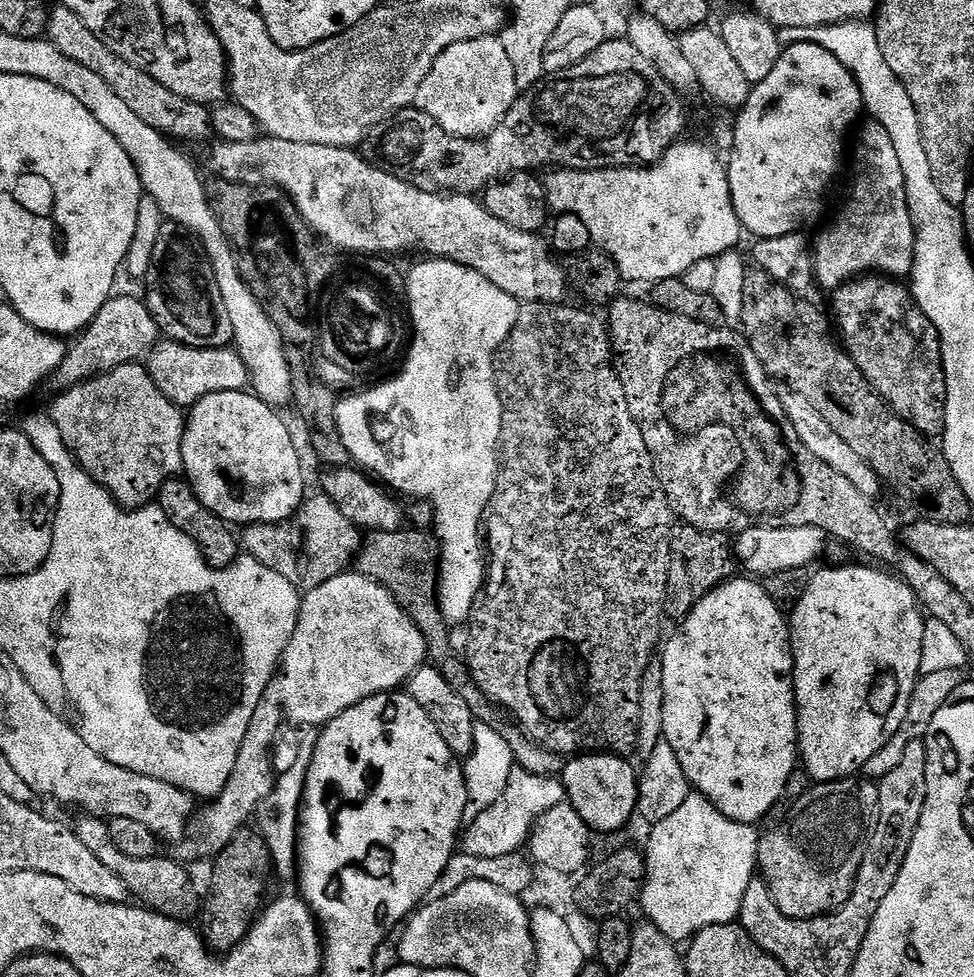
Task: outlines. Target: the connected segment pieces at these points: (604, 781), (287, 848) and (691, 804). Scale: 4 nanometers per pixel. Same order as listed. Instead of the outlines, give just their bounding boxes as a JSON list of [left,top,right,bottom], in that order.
[[562,754,639,833],[254,730,317,880],[638,794,760,942]]

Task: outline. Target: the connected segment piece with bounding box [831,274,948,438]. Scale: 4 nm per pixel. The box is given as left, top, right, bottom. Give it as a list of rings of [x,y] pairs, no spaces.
[[[883,274],[850,280],[831,293],[831,315],[844,351],[851,354],[866,382],[910,426],[932,438],[944,427],[944,406],[948,402],[942,350],[936,352],[936,344],[884,344],[884,332],[932,332],[935,328],[911,291],[900,284],[899,279]]]

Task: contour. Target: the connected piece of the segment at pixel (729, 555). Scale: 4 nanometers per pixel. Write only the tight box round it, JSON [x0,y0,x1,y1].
[665,524,738,620]

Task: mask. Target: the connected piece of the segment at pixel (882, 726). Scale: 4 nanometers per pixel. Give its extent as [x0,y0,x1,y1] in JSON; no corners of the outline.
[790,566,926,784]

